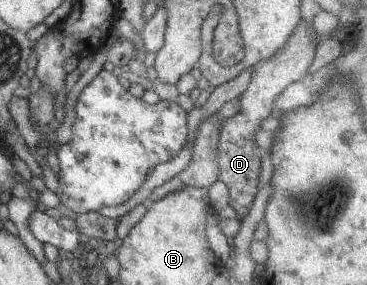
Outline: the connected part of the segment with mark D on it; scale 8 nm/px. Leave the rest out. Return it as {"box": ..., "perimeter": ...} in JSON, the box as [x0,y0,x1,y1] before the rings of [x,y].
{"box":[217,23,319,220],"perimeter":[[[299,23],[283,49],[279,49],[273,57],[259,61],[253,66],[251,83],[239,97],[241,111],[222,124],[217,143],[217,163],[219,165],[219,180],[229,190],[229,205],[235,209],[241,220],[250,213],[254,198],[258,192],[258,181],[262,171],[259,145],[255,142],[254,133],[261,128],[261,122],[271,117],[279,95],[289,88],[289,85],[304,81],[307,69],[314,60],[314,53],[319,35],[311,23]]]}

